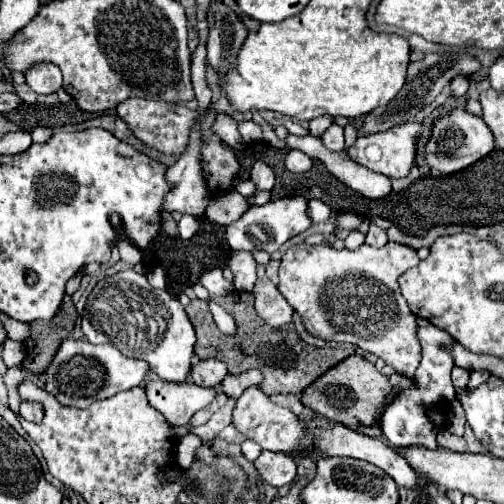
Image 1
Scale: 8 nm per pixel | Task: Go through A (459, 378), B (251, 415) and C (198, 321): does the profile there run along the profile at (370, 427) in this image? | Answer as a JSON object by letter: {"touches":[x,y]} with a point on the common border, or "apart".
{"A":"apart","B":{"touches":[348,427]},"C":{"touches":[327,371]}}

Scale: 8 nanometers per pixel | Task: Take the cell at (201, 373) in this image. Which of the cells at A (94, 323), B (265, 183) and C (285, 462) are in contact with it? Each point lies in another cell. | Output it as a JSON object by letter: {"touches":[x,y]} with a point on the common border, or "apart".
{"A":{"touches":[190,368]},"B":"apart","C":"apart"}

